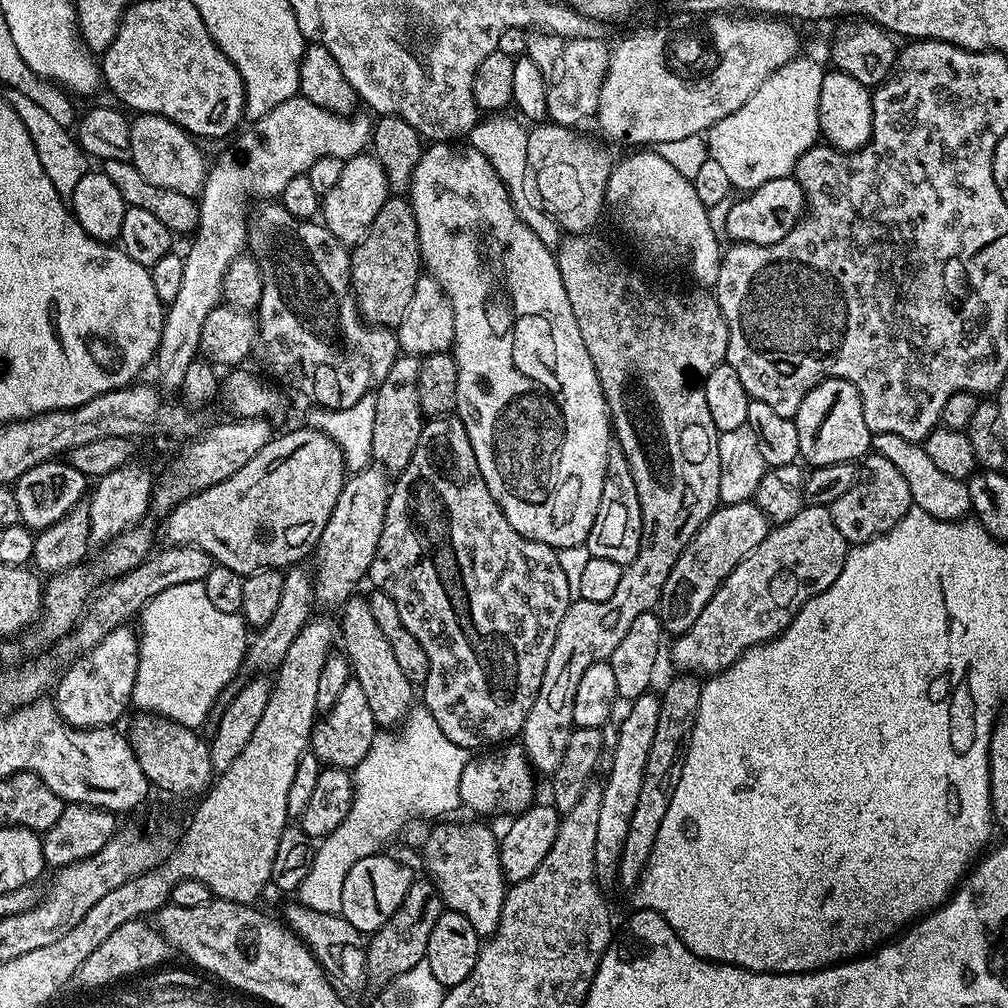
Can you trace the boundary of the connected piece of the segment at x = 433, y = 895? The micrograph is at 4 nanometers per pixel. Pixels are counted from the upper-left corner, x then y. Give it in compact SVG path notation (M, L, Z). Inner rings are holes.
M427 878L413 879L402 906L398 906L398 910L394 910L394 914L389 920L379 930L371 933L370 939L367 941L366 955L369 977L373 981L388 982L392 977L401 976L406 970L425 963L434 922L438 922L438 918L444 911L446 911L444 900L432 885L431 880Z

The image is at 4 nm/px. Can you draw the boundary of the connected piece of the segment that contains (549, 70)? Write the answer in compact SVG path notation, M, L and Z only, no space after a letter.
M543 30L529 35L526 55L542 70L542 82L546 82L547 119L554 124L576 128L584 119L595 117L600 87L608 72L610 48L604 40L578 38L564 40Z

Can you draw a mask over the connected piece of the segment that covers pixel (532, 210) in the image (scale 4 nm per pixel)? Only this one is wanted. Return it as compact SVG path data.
M492 114L483 120L477 121L477 124L470 133L472 146L478 149L487 161L494 166L494 170L498 174L500 181L507 187L508 195L512 199L512 207L520 219L525 224L531 226L540 239L549 239L549 226L552 226L554 221L531 198L527 190L529 173L528 163L526 162L526 151L529 142L527 127L517 117L514 117L514 119L504 115L508 114Z

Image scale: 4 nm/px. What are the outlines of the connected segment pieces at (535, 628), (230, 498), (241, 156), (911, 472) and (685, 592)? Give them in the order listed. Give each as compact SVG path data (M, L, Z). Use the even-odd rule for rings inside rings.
M449 414L429 419L418 438L418 446L414 446L414 454L410 462L398 473L391 485L386 518L382 526L382 538L378 538L378 550L374 554L374 562L368 567L367 579L372 580L371 587L375 591L386 593L394 602L394 606L398 606L402 626L406 626L406 630L410 630L410 634L418 638L422 650L426 650L428 677L422 686L424 692L422 704L430 710L430 714L434 714L434 722L442 726L442 734L446 734L450 742L469 750L480 750L483 749L480 748L483 744L496 746L501 742L511 741L523 733L526 714L530 706L534 706L534 698L538 698L538 690L542 686L542 674L546 674L546 662L550 658L550 650L554 646L558 626L566 614L568 605L574 599L566 586L566 574L562 574L562 566L558 566L556 554L557 549L518 534L518 530L514 530L514 526L506 522L498 502L494 502L482 478L482 470L478 470L478 458L474 458L474 446L470 446L466 426L462 426L460 417Z
M301 426L301 428L294 429L293 432L284 432L281 436L280 433L273 435L268 444L262 446L262 450L258 450L258 454L254 454L254 458L250 458L250 462L246 462L246 466L242 466L242 470L238 470L238 474L230 474L230 478L210 486L205 492L196 492L193 496L188 496L180 501L171 512L167 513L165 520L168 521L164 524L164 536L168 539L169 545L200 548L205 554L211 556L219 567L228 568L237 574L251 574L259 572L262 568L287 570L304 562L307 556L309 559L313 555L317 542L322 538L322 530L326 530L326 522L330 522L330 514L334 514L334 502L338 502L338 494L342 494L345 479L344 455L338 445L329 436L319 432L317 428Z
M297 94L255 121L249 132L241 131L235 137L236 144L230 145L216 164L214 160L209 167L204 190L198 197L198 226L191 237L192 245L183 253L182 287L178 298L167 305L160 349L154 357L154 365L166 387L179 389L190 362L198 358L206 318L218 307L224 294L226 270L245 251L250 229L244 221L244 203L251 196L264 201L279 197L286 184L295 176L307 173L318 158L329 156L345 161L363 153L372 142L373 121L360 115L339 116Z
M877 432L872 438L872 448L875 455L886 458L895 468L902 470L902 478L906 478L906 486L910 486L910 498L915 507L926 510L926 514L939 520L958 521L972 512L967 483L958 478L950 478L950 474L938 470L930 454L926 454L923 443L907 440L898 434Z
M752 500L717 507L686 550L682 550L660 592L658 615L669 637L681 636L694 626L694 622L698 622L698 614L706 610L706 602L714 598L720 583L728 577L730 570L734 570L734 566L738 566L738 562L742 562L742 558L754 550L754 546L758 546L758 542L762 542L762 538L766 538L768 531L770 521Z

